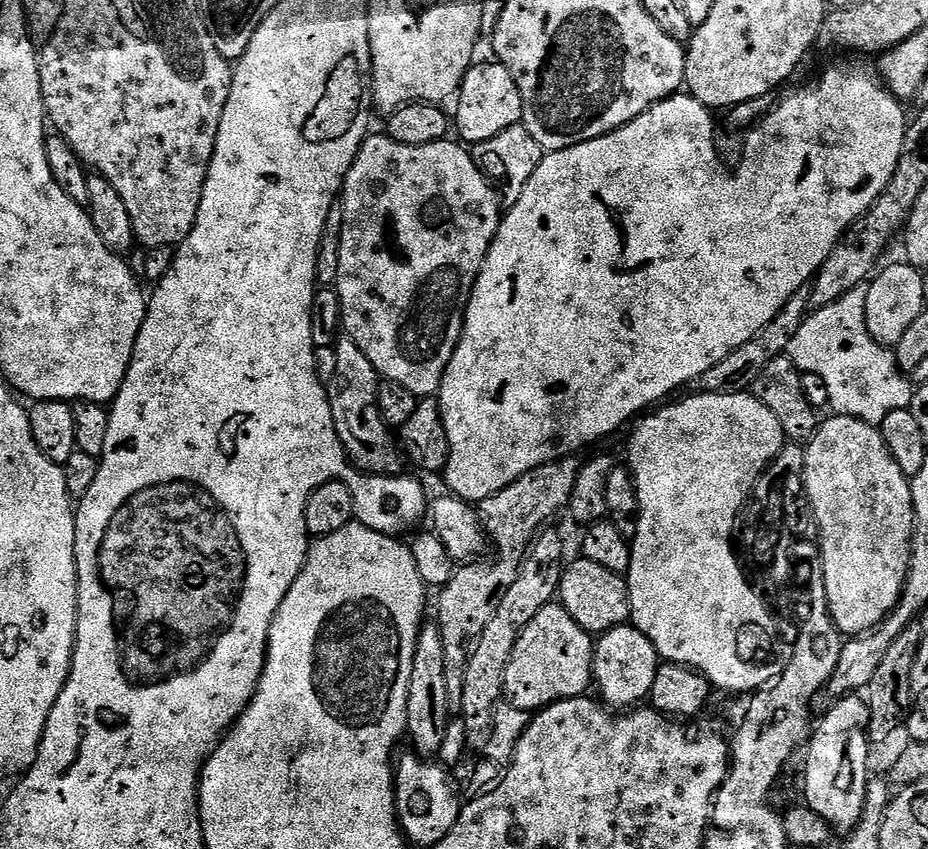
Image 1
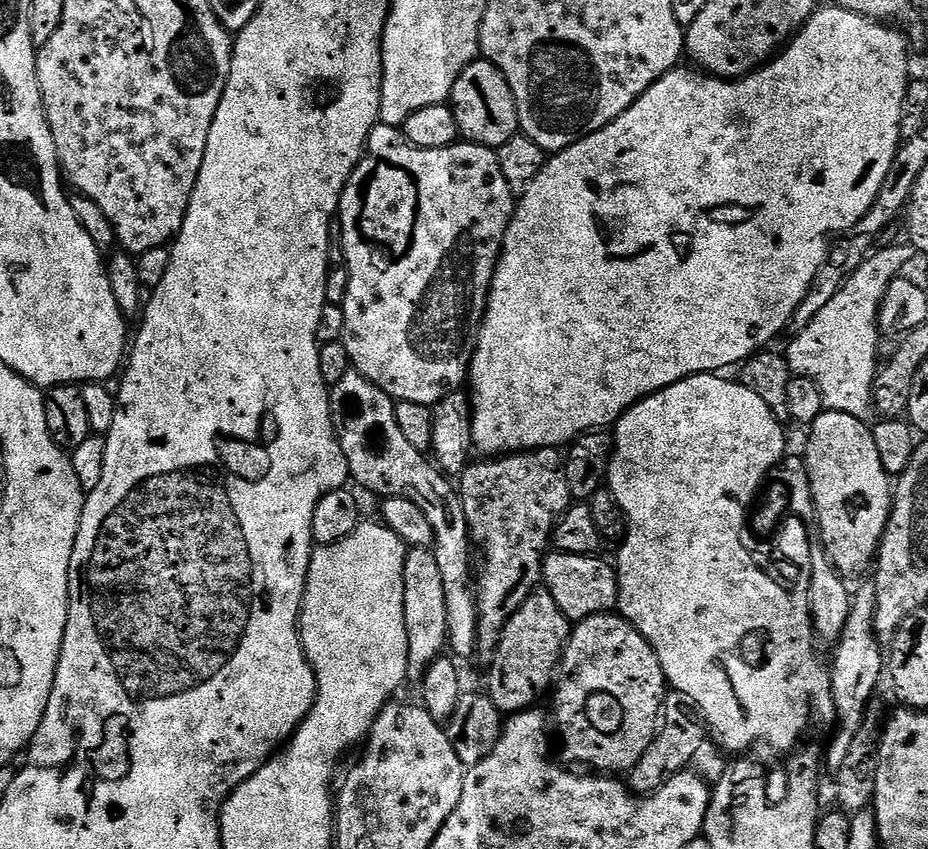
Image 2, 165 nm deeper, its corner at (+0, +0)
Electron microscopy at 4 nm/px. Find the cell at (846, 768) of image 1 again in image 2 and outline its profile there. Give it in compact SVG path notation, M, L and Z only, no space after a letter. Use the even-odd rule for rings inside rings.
M868 582L860 589L855 589L850 606L850 618L846 618L846 626L839 640L835 641L836 658L832 661L832 697L836 714L834 725L836 733L828 744L826 764L835 770L846 762L846 753L850 750L850 742L854 742L854 734L858 734L864 725L864 716L868 713L868 703L877 695L876 687L880 684L880 675L886 672L886 652L878 642L874 630L874 614L876 613L876 586Z

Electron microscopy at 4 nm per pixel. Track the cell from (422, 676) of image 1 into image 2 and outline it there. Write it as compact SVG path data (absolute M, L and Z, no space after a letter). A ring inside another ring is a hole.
M408 548L404 558L404 617L406 618L406 642L408 643L408 680L423 681L426 670L438 659L445 655L448 648L448 619L446 618L446 586L442 586L442 574L438 571L438 558L432 548Z

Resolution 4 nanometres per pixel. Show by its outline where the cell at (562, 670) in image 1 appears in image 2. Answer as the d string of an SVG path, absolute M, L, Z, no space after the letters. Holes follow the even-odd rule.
M540 586L522 602L520 609L506 622L500 632L500 641L496 647L496 655L487 669L488 688L486 694L498 706L502 714L515 714L533 707L532 704L544 691L553 687L558 676L560 660L564 657L564 647L572 635L573 621L558 610L558 602Z

